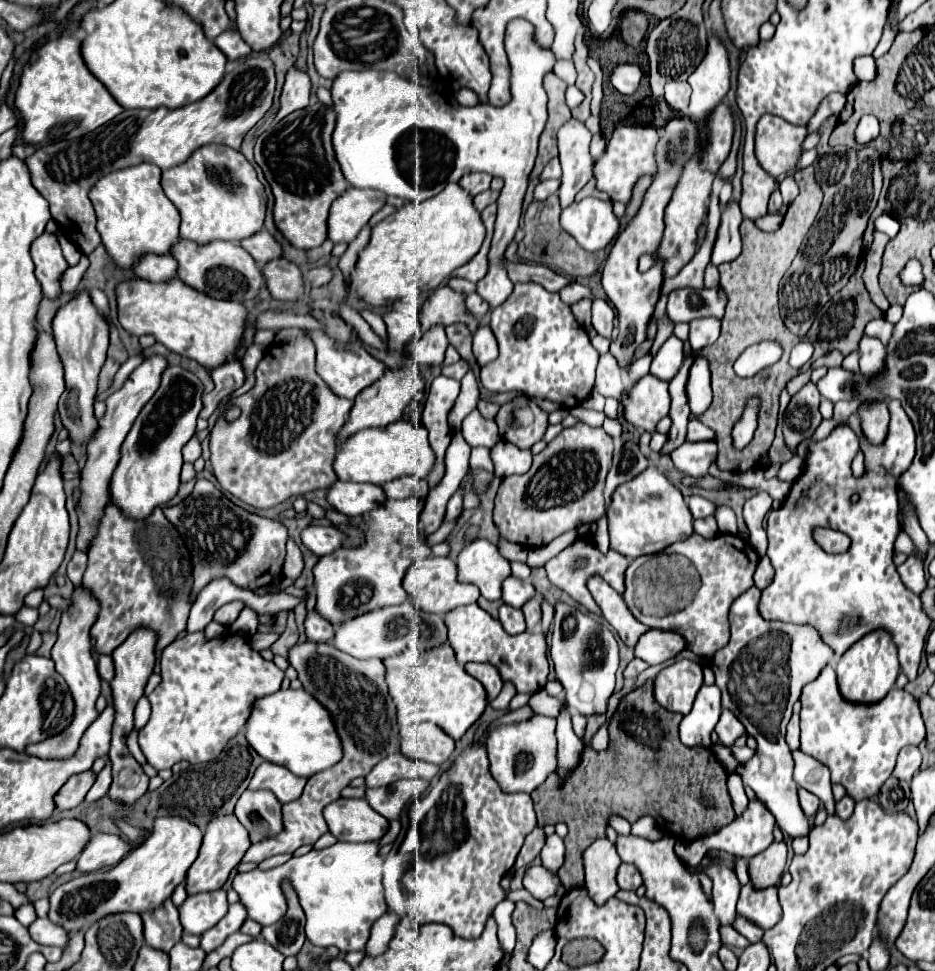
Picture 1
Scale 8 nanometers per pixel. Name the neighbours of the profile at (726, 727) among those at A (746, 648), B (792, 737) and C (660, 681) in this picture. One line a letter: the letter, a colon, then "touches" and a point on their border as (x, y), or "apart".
A: touches (736, 718)
B: apart
C: apart

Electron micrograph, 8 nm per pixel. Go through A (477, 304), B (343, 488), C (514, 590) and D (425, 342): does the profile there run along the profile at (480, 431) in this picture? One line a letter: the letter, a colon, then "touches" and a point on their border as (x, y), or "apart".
A: apart
B: apart
C: apart
D: apart

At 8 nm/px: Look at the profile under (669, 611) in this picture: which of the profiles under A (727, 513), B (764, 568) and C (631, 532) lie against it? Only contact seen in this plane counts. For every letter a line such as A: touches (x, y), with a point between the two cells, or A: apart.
A: touches (729, 533)
B: touches (754, 571)
C: touches (665, 548)

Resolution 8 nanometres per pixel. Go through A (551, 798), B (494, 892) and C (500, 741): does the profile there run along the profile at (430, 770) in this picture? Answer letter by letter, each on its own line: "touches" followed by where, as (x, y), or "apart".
A: apart
B: touches (436, 775)
C: apart

